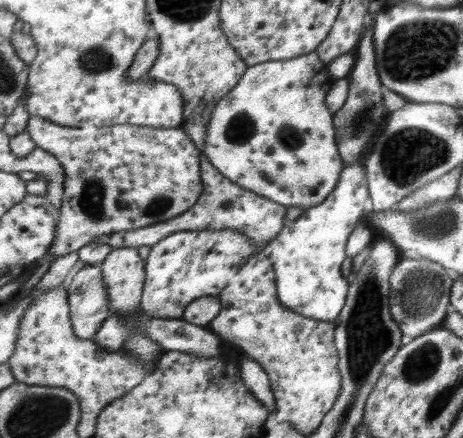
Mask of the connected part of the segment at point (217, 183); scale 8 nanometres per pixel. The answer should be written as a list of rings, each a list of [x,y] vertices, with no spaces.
[[[202,154],[200,159],[201,180],[204,189],[198,198],[198,203],[194,207],[186,210],[181,215],[164,223],[154,224],[152,227],[140,230],[130,230],[126,232],[116,232],[108,236],[98,236],[96,243],[107,244],[112,249],[118,248],[138,248],[139,246],[152,246],[172,233],[179,231],[220,231],[232,229],[238,231],[246,237],[250,237],[250,242],[257,246],[264,247],[270,243],[280,230],[286,226],[286,210],[282,204],[263,198],[254,192],[245,190],[234,182],[226,179]]]

